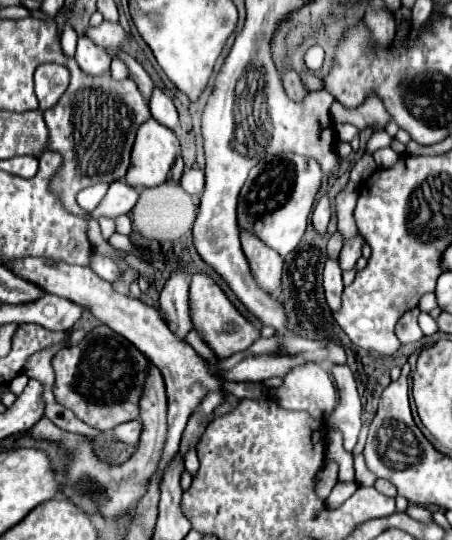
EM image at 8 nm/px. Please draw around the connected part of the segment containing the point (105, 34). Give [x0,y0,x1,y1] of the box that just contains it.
[85,21,129,49]

